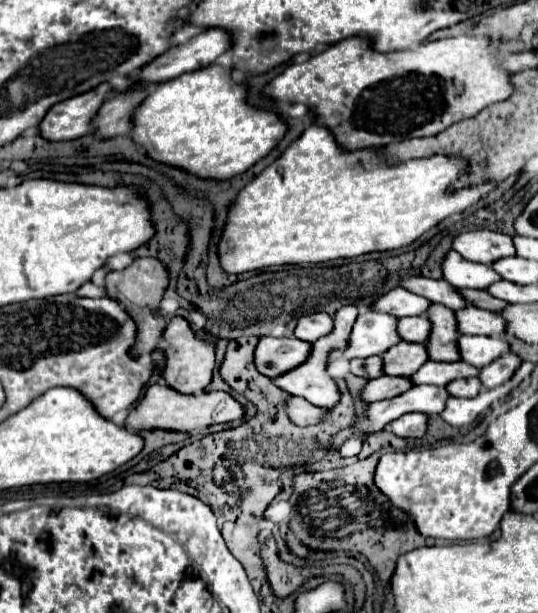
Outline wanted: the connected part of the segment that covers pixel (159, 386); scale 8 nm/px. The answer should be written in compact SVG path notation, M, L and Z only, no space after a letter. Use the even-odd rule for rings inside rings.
M156 383L148 387L146 395L140 399L138 407L126 421L130 431L144 431L144 429L170 429L170 431L198 431L210 427L214 423L228 423L244 417L244 407L226 391L202 391L198 395L182 395L164 383Z

